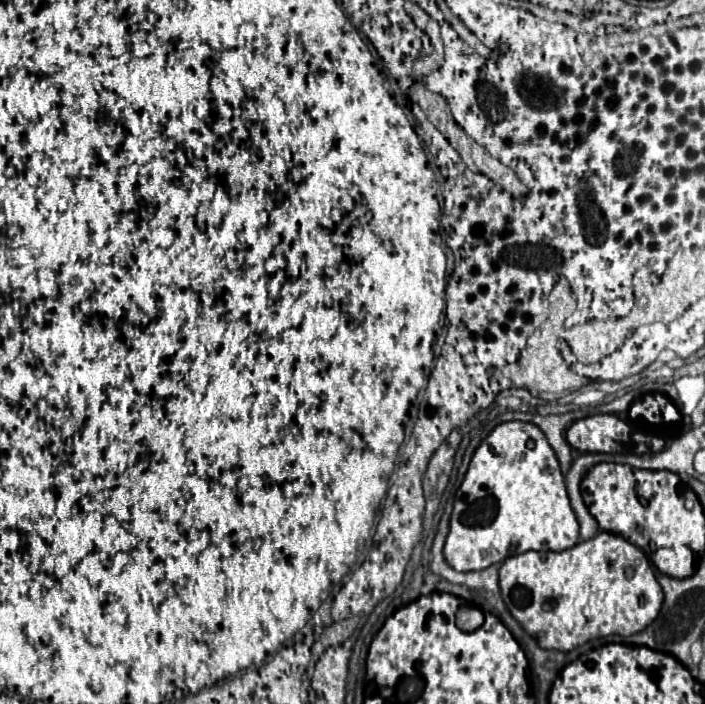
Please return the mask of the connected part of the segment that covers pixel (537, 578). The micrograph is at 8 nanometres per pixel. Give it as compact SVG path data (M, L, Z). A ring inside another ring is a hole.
M600 532L598 536L562 552L524 552L506 558L500 564L500 590L508 610L522 628L540 640L542 648L560 652L570 652L588 640L608 634L632 636L644 630L658 616L664 600L664 592L646 554L612 532Z

